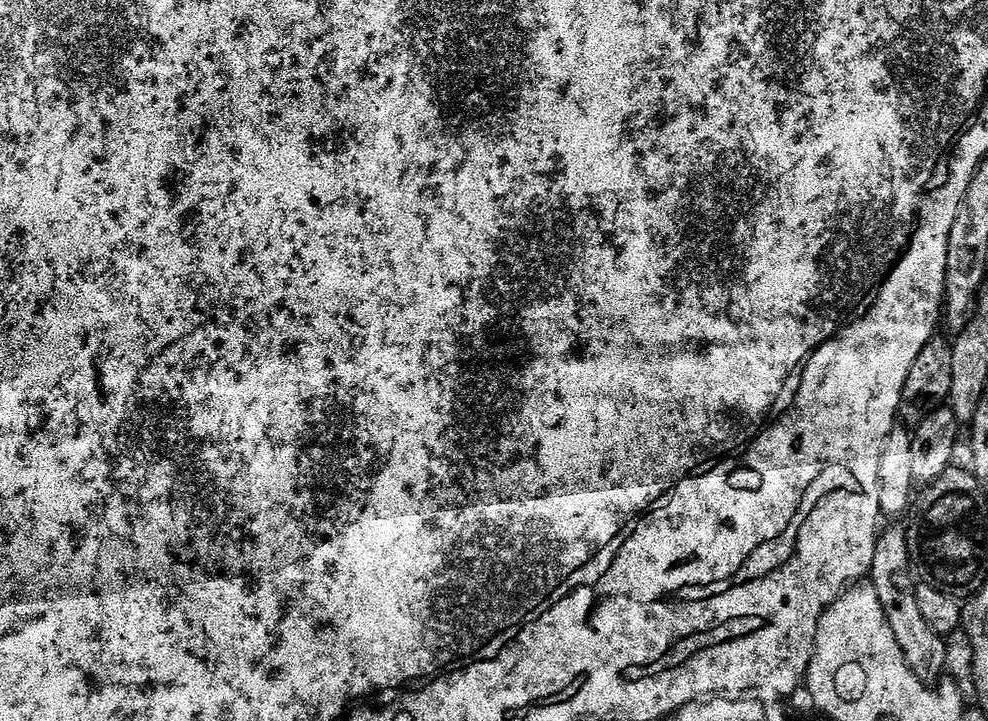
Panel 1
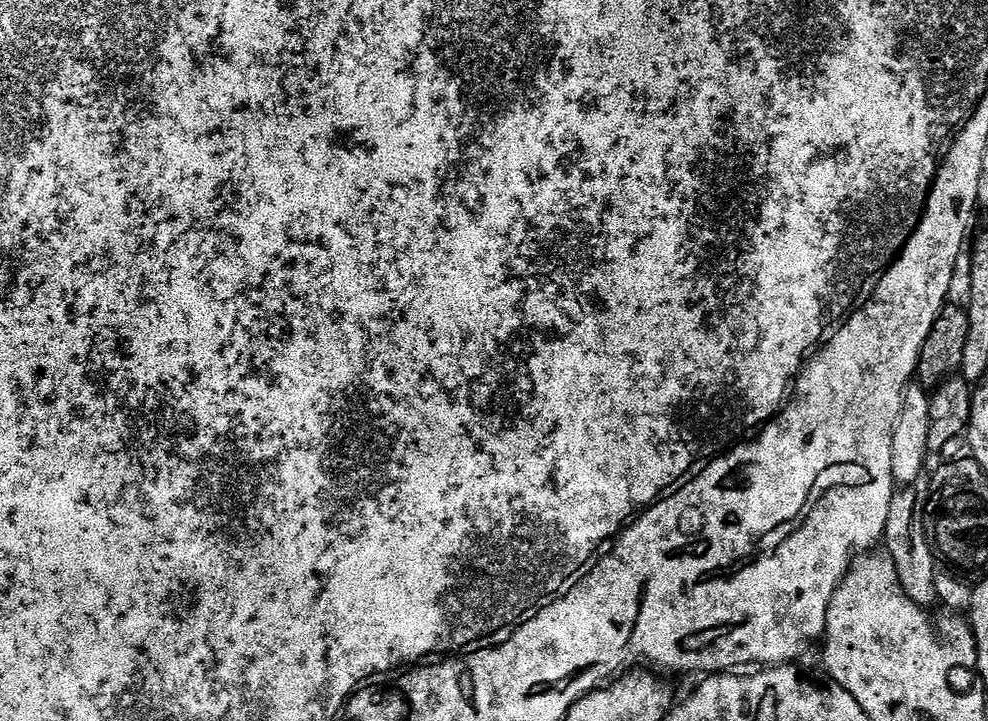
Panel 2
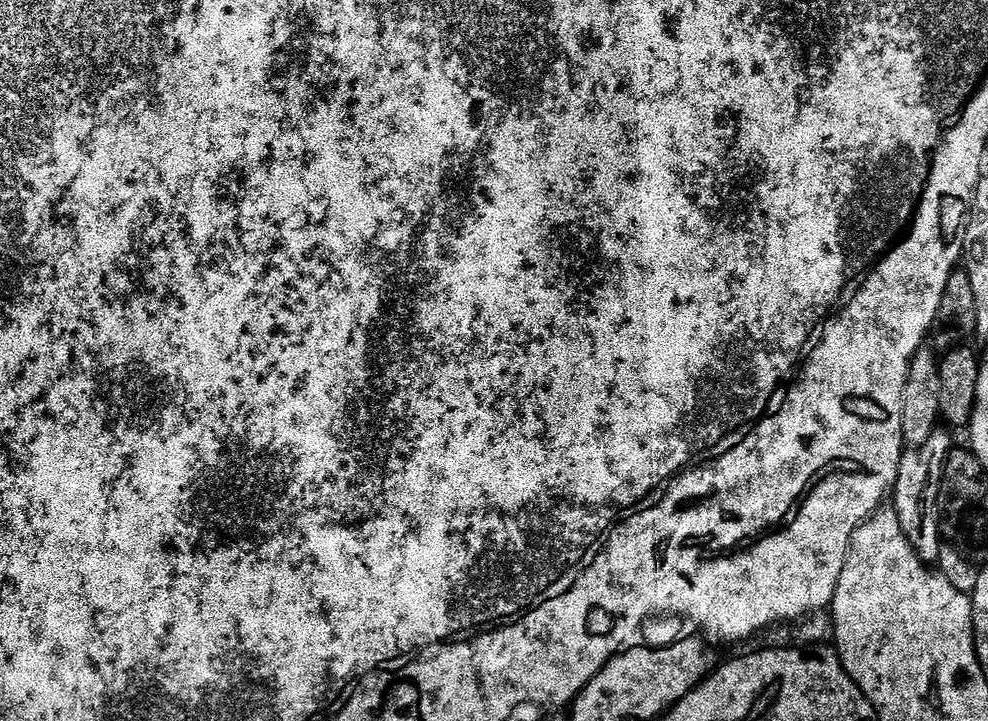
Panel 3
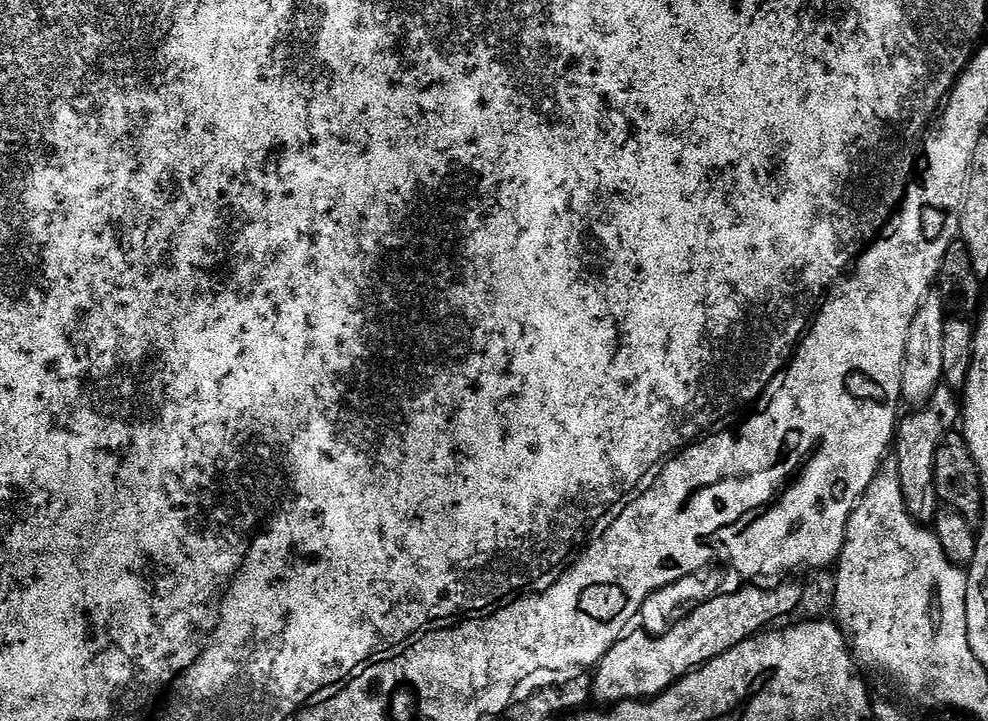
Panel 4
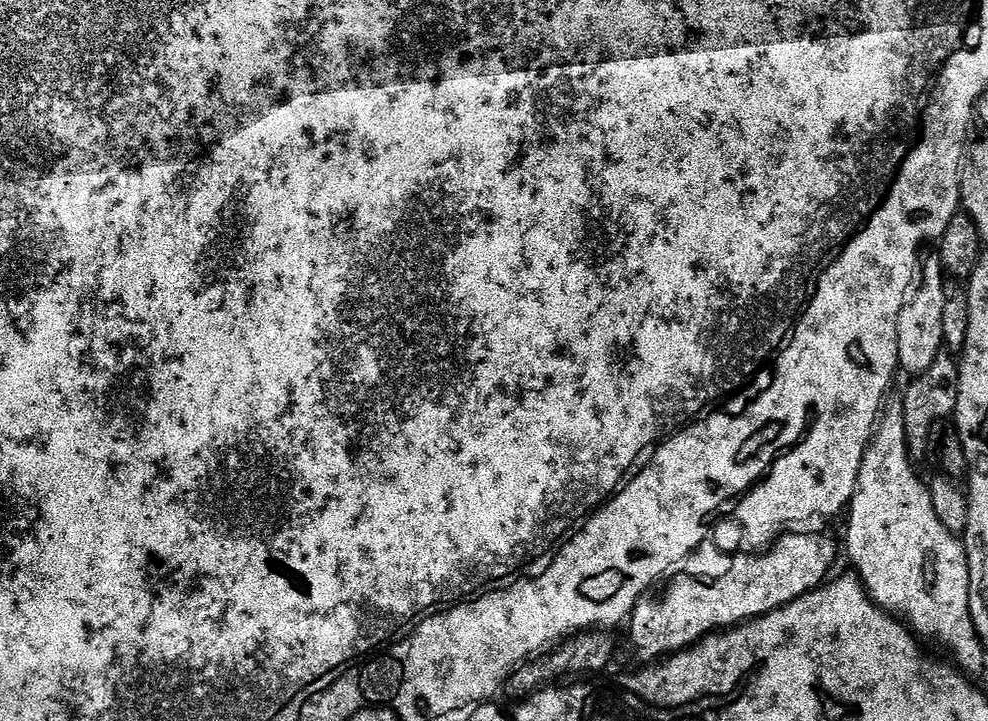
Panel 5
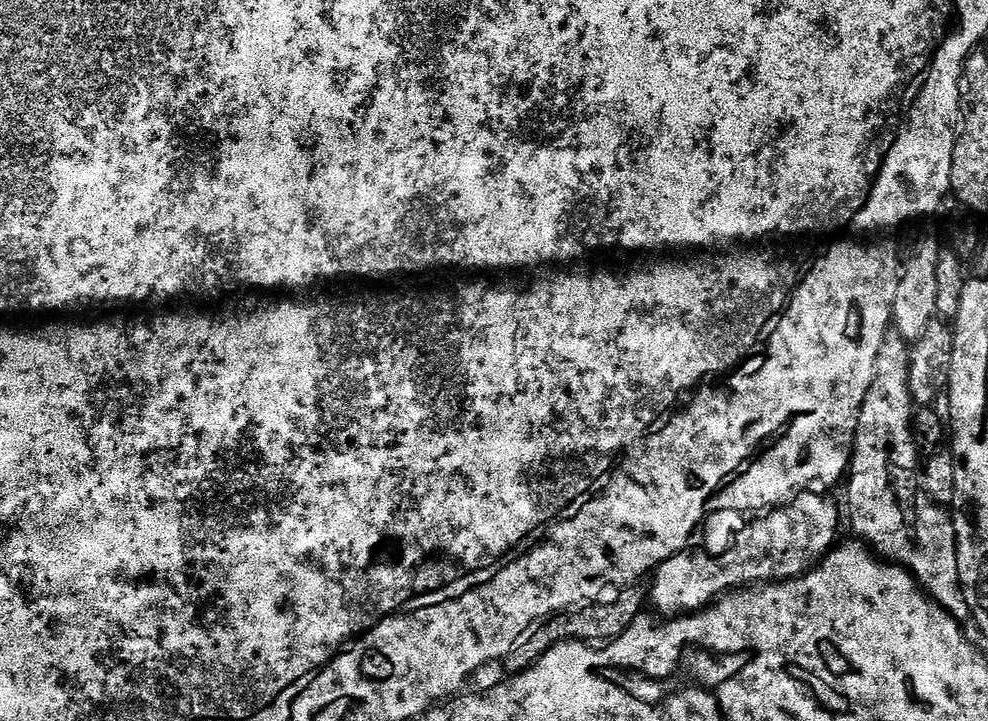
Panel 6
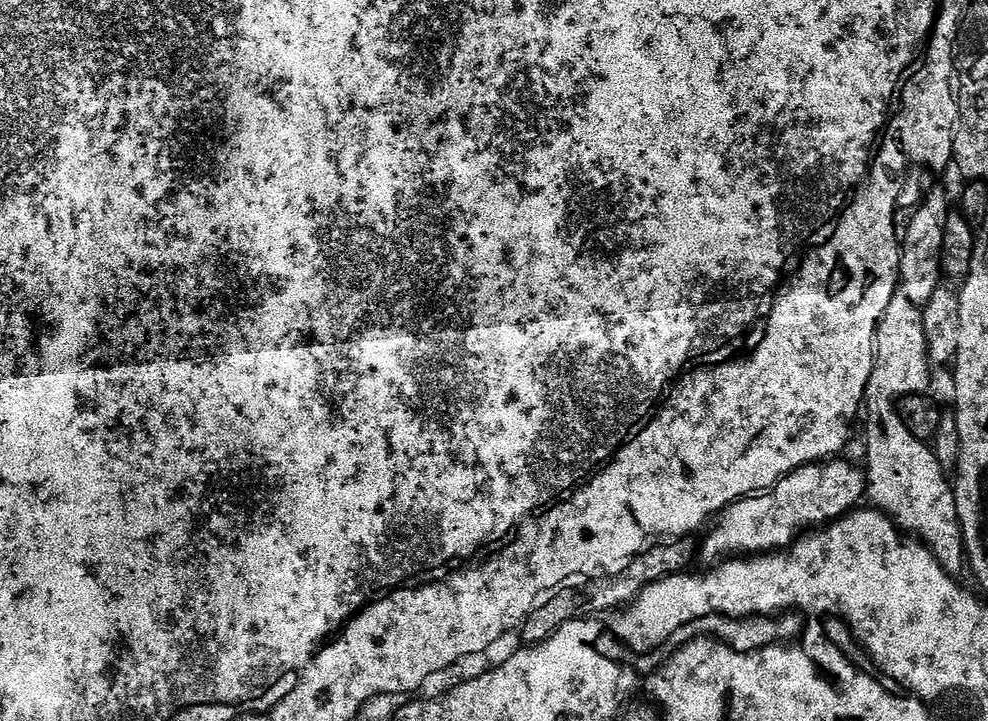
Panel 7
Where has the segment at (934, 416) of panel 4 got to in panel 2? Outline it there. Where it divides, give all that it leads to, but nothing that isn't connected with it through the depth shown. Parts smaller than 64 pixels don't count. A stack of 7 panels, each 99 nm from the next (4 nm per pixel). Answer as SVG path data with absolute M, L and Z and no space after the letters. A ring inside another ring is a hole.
M900 490L892 497L888 525L884 531L884 546L898 570L899 581L910 599L923 608L939 601L935 588L938 573L937 557L933 552L930 529L926 523L926 508L912 490Z

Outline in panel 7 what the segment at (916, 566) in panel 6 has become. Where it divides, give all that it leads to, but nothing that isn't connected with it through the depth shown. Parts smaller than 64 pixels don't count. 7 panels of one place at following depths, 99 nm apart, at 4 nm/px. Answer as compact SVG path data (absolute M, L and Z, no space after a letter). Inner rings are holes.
M898 294L890 306L886 306L886 314L880 319L876 331L876 364L864 391L866 416L868 412L866 496L869 501L872 499L871 507L895 520L901 532L915 534L936 555L941 566L956 578L966 565L966 551L953 481L939 465L933 449L906 430L900 421L898 407L904 397L929 391L931 370L926 334L922 330L921 305Z

